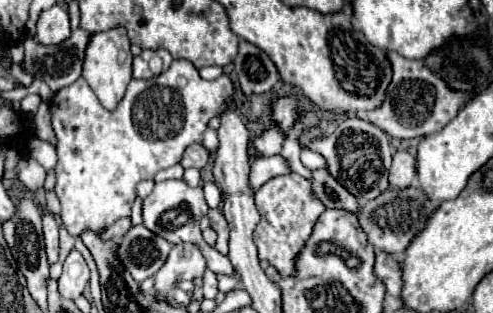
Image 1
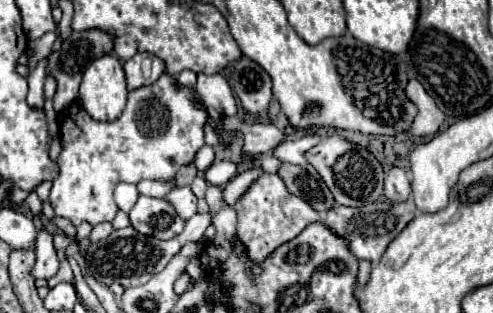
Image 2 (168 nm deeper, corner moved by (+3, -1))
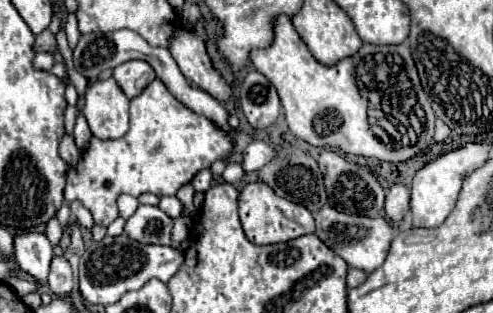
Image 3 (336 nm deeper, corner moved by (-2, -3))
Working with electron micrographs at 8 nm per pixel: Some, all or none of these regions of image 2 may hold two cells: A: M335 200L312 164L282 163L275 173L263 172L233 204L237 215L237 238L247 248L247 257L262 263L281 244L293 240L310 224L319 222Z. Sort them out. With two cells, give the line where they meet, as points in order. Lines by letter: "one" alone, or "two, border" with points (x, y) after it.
A: two, border (275, 172), (291, 193), (301, 197), (321, 214)

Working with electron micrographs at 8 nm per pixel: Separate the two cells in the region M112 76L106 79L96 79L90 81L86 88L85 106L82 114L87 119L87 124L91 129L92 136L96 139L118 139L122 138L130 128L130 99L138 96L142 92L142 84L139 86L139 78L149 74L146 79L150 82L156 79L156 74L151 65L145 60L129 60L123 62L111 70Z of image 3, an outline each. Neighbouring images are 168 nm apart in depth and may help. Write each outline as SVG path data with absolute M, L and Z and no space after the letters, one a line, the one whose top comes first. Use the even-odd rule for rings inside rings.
M129 60L123 62L120 66L116 66L111 70L115 81L119 84L121 90L125 92L126 96L130 99L138 96L142 92L142 84L139 86L139 78L143 78L145 74L149 74L149 77L146 79L147 82L150 82L156 79L156 74L151 65L145 62L145 60Z
M115 77L90 81L82 114L96 139L122 138L130 128L130 98Z

